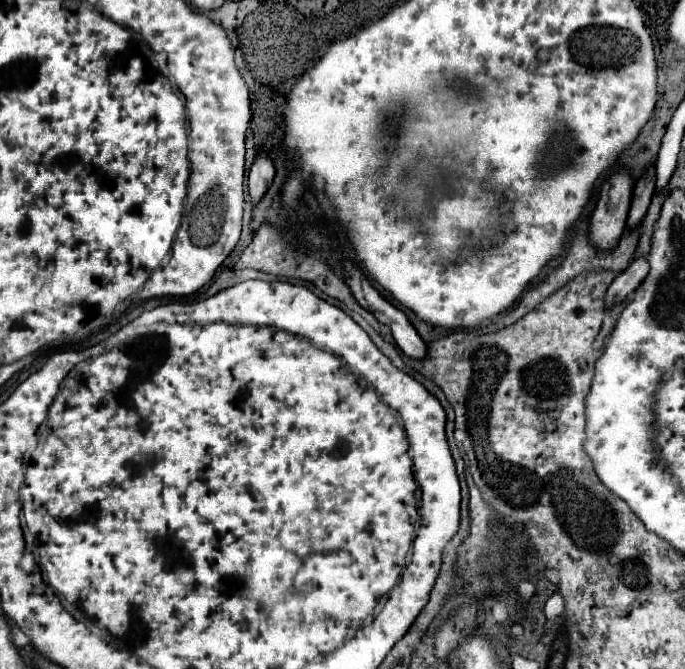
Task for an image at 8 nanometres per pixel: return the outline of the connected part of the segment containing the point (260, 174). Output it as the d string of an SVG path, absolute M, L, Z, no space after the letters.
M259 152L259 156L255 156L251 168L249 168L249 194L251 194L251 202L255 204L271 186L275 176L275 168L273 168L273 160L269 158L269 154Z

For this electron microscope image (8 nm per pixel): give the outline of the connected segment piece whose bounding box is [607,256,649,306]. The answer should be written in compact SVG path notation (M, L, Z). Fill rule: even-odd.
M647 256L635 258L627 270L623 270L609 286L607 290L607 304L617 304L623 302L623 298L627 298L627 294L635 292L639 288L639 284L645 280L645 276L649 274L649 260Z

